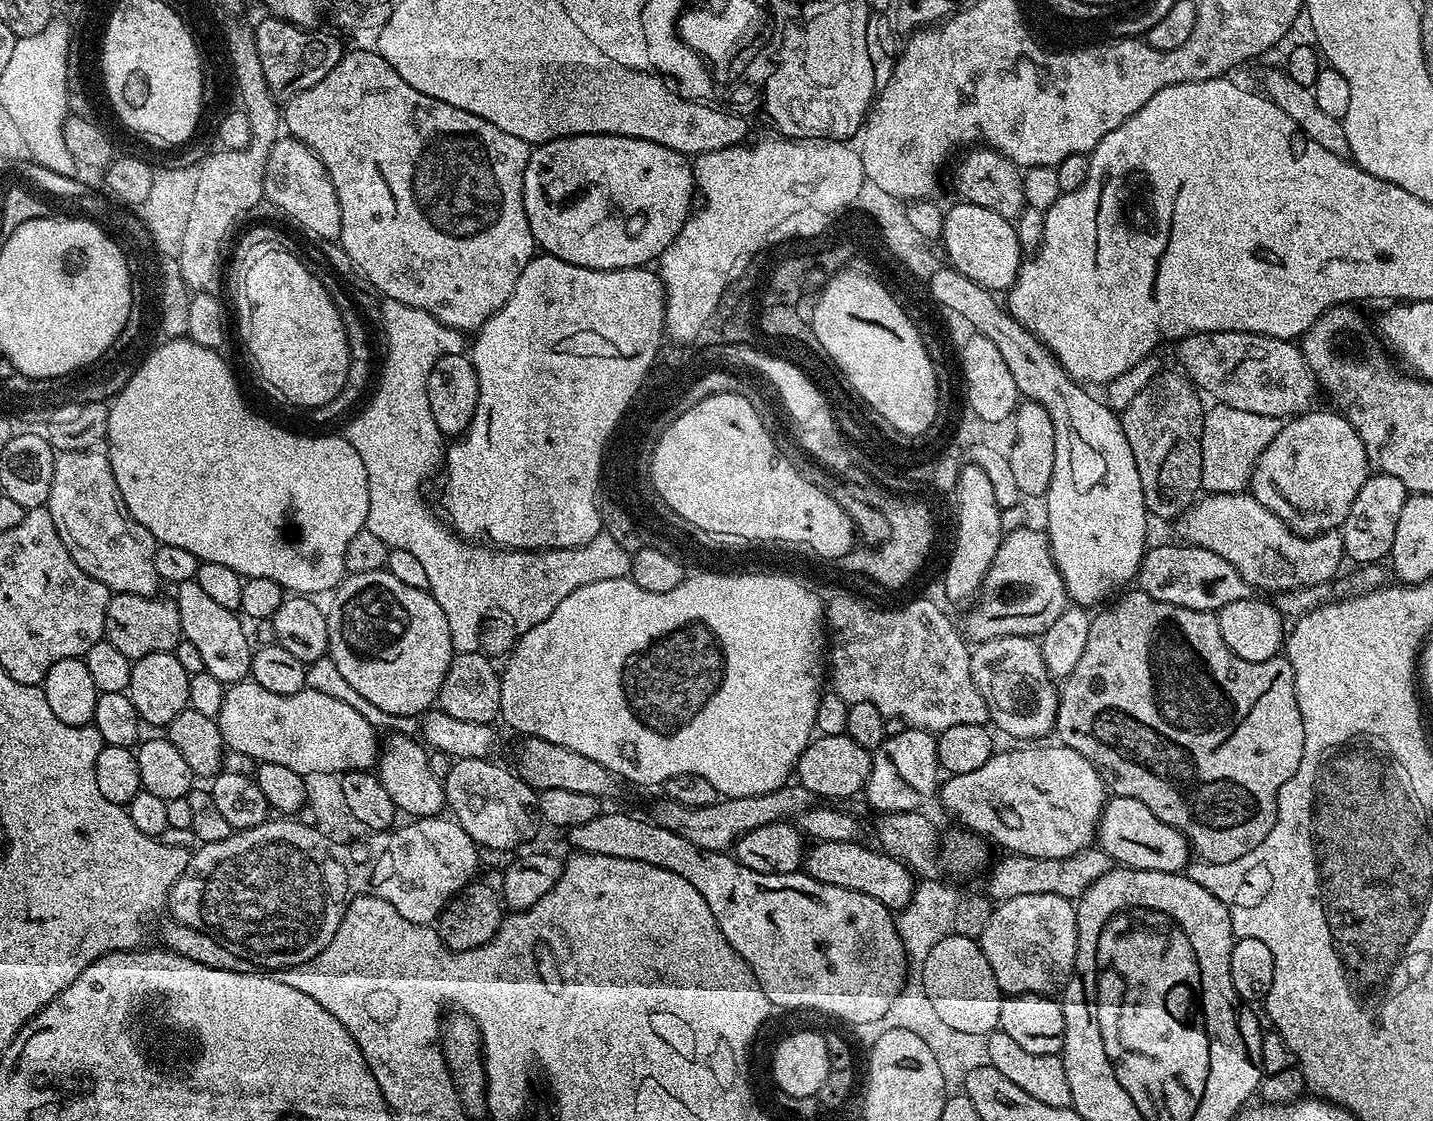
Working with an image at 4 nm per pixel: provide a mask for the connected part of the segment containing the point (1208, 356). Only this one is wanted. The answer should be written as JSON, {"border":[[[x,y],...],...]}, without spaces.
{"border":[[[1195,332],[1179,341],[1177,348],[1180,348],[1176,356],[1180,359],[1179,367],[1183,375],[1201,393],[1209,392],[1216,404],[1281,418],[1295,418],[1315,405],[1312,403],[1316,400],[1316,392],[1318,396],[1318,381],[1314,378],[1304,353],[1300,351],[1299,343],[1253,332]]]}

